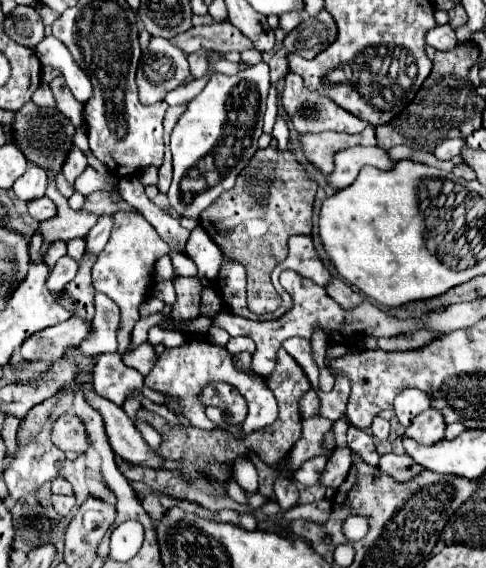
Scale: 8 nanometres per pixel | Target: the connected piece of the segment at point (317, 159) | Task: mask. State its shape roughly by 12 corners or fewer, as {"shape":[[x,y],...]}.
{"shape":[[375,126],[359,134],[303,134],[305,156],[323,174],[349,146],[377,146]]}

